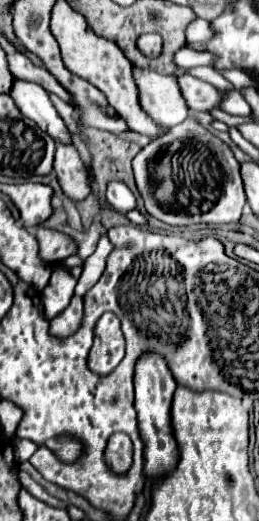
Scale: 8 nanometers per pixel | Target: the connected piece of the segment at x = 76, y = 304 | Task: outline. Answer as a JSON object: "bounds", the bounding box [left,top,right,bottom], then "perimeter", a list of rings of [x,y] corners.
{"bounds":[49,296,83,339],"perimeter":[[[73,296],[71,305],[53,321],[49,321],[49,335],[55,339],[67,339],[69,335],[73,335],[83,321],[83,298]]]}

